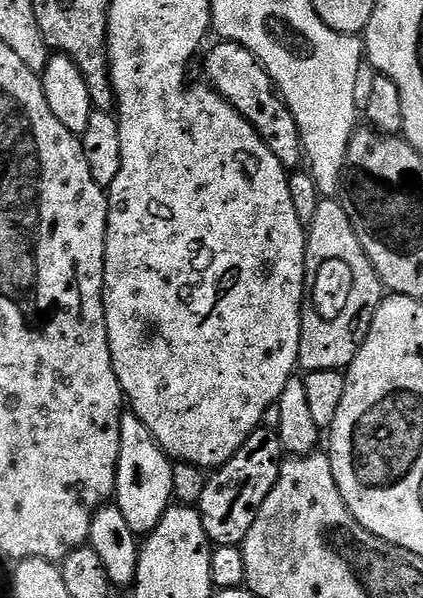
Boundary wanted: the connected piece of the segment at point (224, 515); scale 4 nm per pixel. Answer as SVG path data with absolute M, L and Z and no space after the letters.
M260 427L228 463L219 465L207 476L204 495L200 495L196 508L202 514L204 529L215 546L241 546L260 515L260 507L264 507L264 499L268 499L268 491L276 487L283 460L284 450L278 431Z

